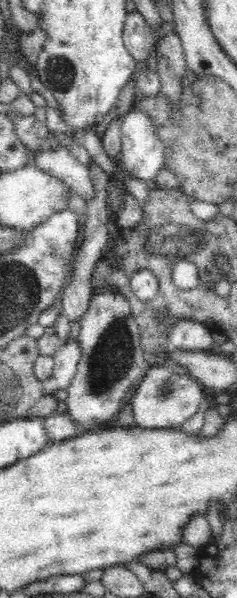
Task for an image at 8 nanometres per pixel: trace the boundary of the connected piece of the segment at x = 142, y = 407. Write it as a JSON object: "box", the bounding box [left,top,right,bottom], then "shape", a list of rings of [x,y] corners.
{"box":[131,365,205,428],"shape":[[[169,365],[148,367],[139,380],[139,385],[133,392],[131,413],[137,426],[144,428],[180,427],[198,410],[205,389],[197,379],[192,379],[189,373],[177,375]]]}

